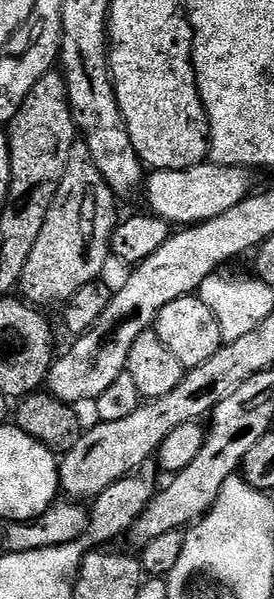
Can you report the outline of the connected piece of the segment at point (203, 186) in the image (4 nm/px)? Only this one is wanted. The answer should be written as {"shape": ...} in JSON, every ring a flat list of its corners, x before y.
{"shape":[[206,161,182,171,153,171,143,187,143,195,149,198,148,210,170,225,196,225,227,213,239,205,251,193,250,172,243,167,224,167]]}

